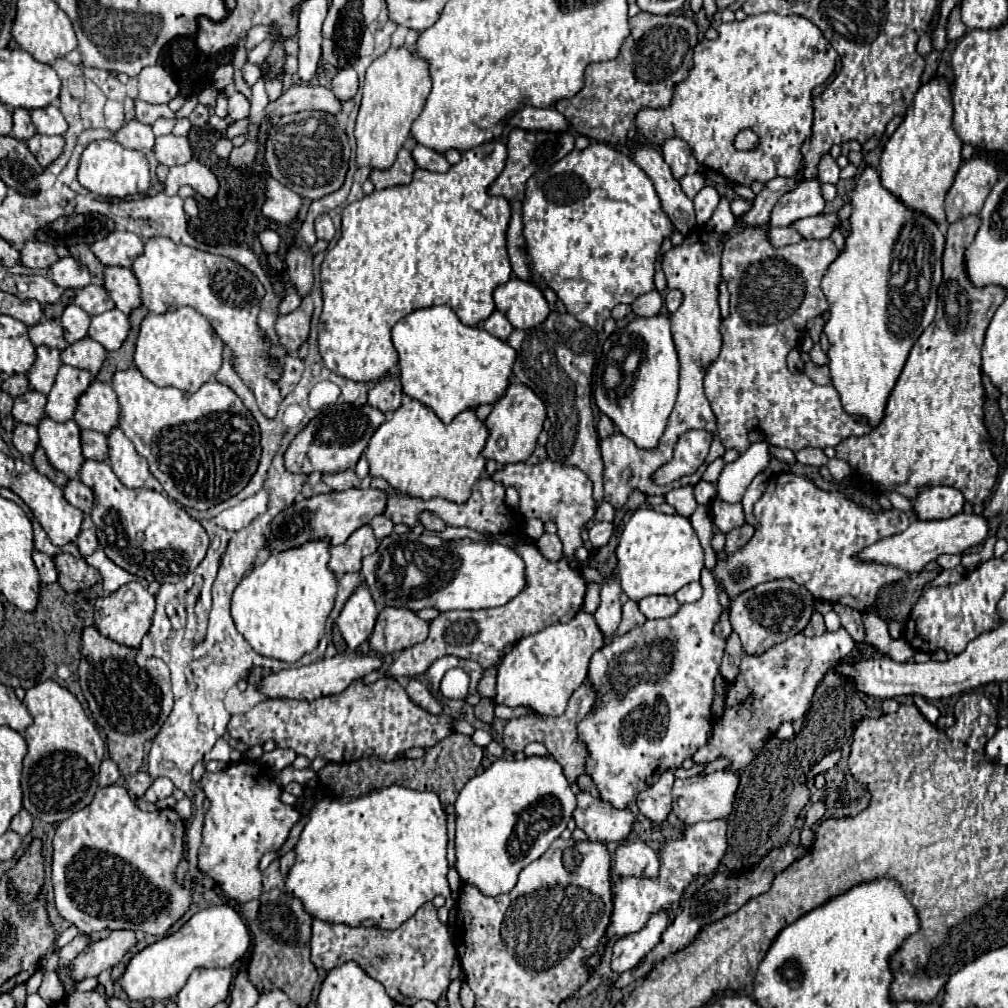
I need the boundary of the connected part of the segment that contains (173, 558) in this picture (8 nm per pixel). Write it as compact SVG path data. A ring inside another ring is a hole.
M94 459L82 463L80 481L96 495L90 513L96 537L108 559L118 567L130 571L138 579L146 579L148 583L178 583L206 557L210 539L204 527L162 493L146 487L130 489L120 483L108 463Z

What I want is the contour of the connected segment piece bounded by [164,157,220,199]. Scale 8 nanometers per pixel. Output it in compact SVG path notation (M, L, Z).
M192 157L188 163L184 165L178 165L178 167L170 167L168 171L168 177L166 177L166 183L164 183L164 191L174 195L178 193L178 189L182 185L190 185L194 187L202 197L206 199L212 199L216 197L218 193L218 179L216 175L198 159L198 157Z

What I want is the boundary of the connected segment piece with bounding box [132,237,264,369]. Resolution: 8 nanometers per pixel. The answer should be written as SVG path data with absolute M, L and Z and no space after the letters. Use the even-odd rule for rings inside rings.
M152 237L146 241L144 253L134 259L132 271L140 285L142 305L150 313L166 313L184 305L194 307L210 321L218 337L230 345L236 369L238 353L242 353L242 361L246 361L246 357L250 357L250 349L254 349L254 341L264 341L256 323L264 287L240 263L222 255L192 249L188 245L176 245L168 237Z

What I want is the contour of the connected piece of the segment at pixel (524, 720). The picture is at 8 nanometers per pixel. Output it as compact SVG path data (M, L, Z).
M584 683L572 693L568 707L566 707L564 715L560 715L560 717L528 715L528 717L520 717L520 719L510 719L504 727L504 747L516 753L516 751L522 751L532 741L544 743L548 753L562 765L566 779L570 783L576 783L576 779L584 773L584 761L586 761L586 747L582 745L582 741L578 741L576 725L578 725L578 721L582 721L582 717L586 717L590 713L590 709L594 707L594 701L596 701L596 693Z

